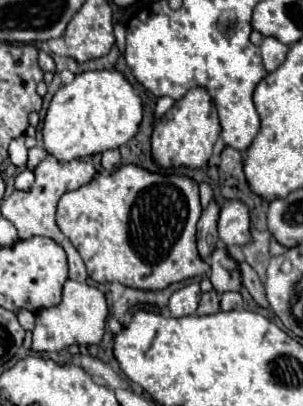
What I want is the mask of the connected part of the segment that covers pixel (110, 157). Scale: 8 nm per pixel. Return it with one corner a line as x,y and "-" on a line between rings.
117,149
105,151
105,153
101,155
101,163
103,163
103,167
105,167
107,171
115,169
115,167
117,167
117,163
119,163
119,159
121,159
121,155
119,155
119,151
117,151

